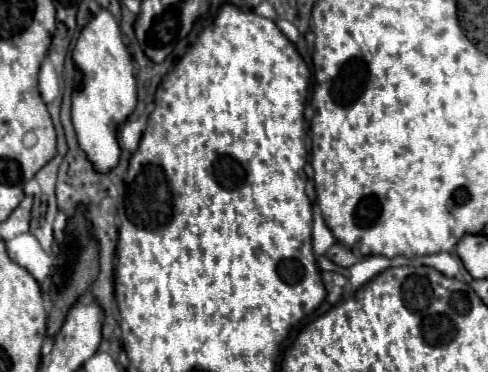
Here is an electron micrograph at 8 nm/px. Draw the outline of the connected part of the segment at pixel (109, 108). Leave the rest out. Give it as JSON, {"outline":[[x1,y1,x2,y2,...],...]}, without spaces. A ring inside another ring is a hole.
{"outline":[[107,9,93,15,93,19,81,31,73,49,73,61,83,71,83,89,73,93,71,109,79,147,87,153,89,161,93,161,95,169,105,173,119,161,121,151,117,145,117,127,131,115,137,103,133,61,121,39,119,25]]}

